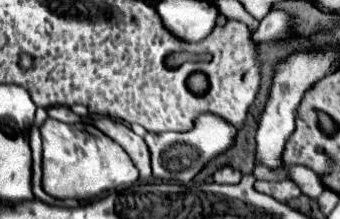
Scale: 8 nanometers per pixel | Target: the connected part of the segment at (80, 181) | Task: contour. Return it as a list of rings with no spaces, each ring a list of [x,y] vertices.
[[[46,119],[40,127],[42,133],[42,185],[48,195],[56,199],[94,199],[104,191],[122,190],[132,186],[138,179],[138,169],[126,151],[96,129],[92,123],[62,123],[56,119]]]

